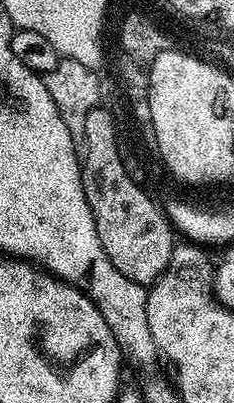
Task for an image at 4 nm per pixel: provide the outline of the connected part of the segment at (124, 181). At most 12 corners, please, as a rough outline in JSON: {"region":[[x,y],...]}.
{"region":[[89,109],[85,197],[107,256],[150,285],[177,235],[126,171],[116,120]]}

